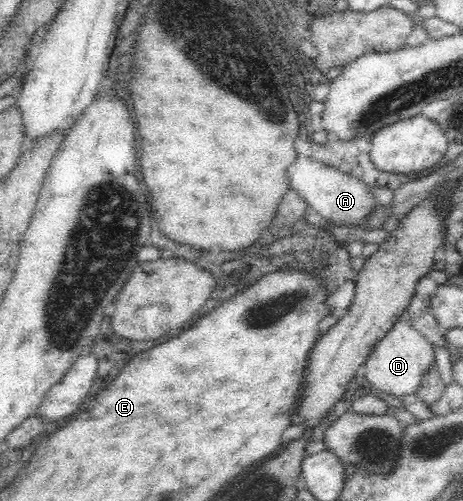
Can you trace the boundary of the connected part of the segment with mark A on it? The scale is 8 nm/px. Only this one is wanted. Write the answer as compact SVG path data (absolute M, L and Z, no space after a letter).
M298 158L296 162L290 164L285 171L289 180L289 190L296 192L304 201L310 212L314 212L324 219L338 225L339 227L364 224L366 219L373 215L373 210L378 205L373 197L373 189L363 184L357 177L349 173L339 172L336 168L327 166L322 162L310 162L308 158Z

